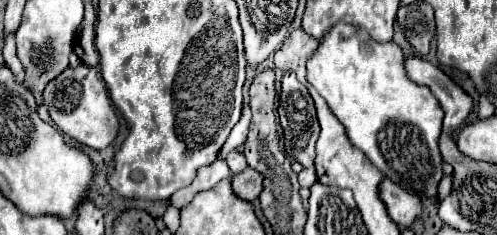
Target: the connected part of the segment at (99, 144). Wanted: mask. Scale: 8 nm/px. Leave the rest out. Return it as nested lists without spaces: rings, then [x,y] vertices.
[[[80,63],[78,67],[68,67],[66,71],[62,71],[62,75],[58,75],[44,89],[44,103],[58,129],[86,147],[106,149],[118,133],[118,117],[108,97],[106,83],[96,67]]]

